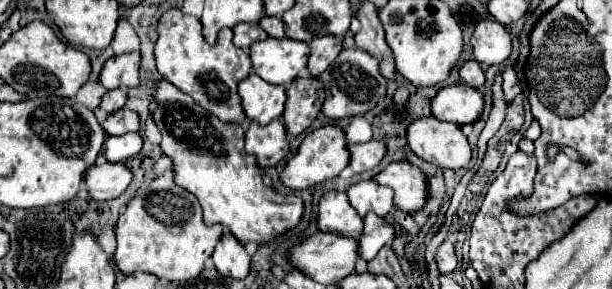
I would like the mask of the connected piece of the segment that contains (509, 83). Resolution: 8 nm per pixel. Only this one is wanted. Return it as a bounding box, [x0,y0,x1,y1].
[503,68,521,104]

